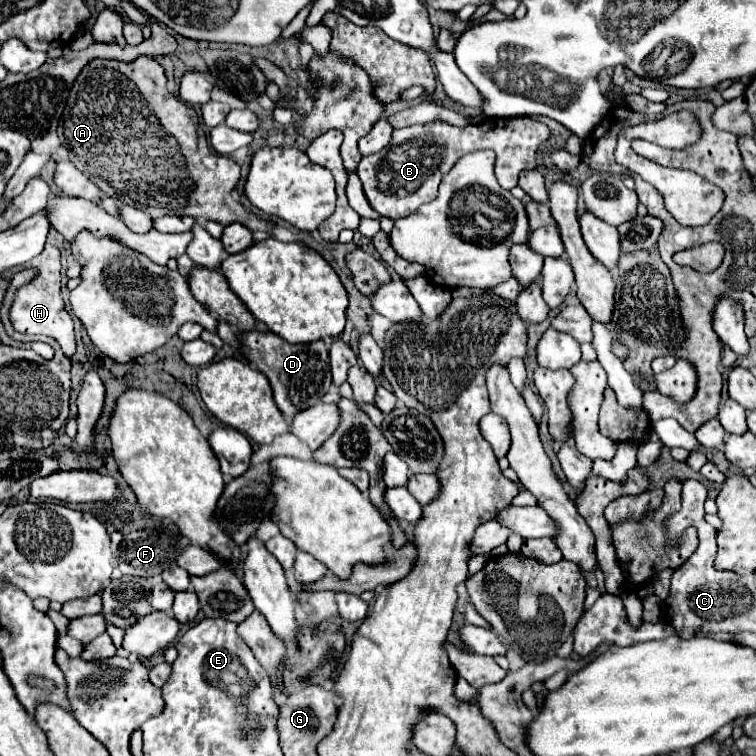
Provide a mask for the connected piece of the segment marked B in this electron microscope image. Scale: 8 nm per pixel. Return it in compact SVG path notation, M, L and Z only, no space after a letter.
M513 118L513 120L489 120L481 124L471 124L467 128L455 128L445 122L431 122L423 126L409 126L401 130L393 130L391 144L375 154L369 154L361 160L357 168L357 176L363 182L365 196L371 208L385 218L397 220L421 204L437 198L439 182L445 172L453 166L453 162L481 148L491 148L497 154L495 172L501 188L511 190L517 186L517 176L521 170L533 170L537 166L537 150L549 138L549 128L535 118Z

